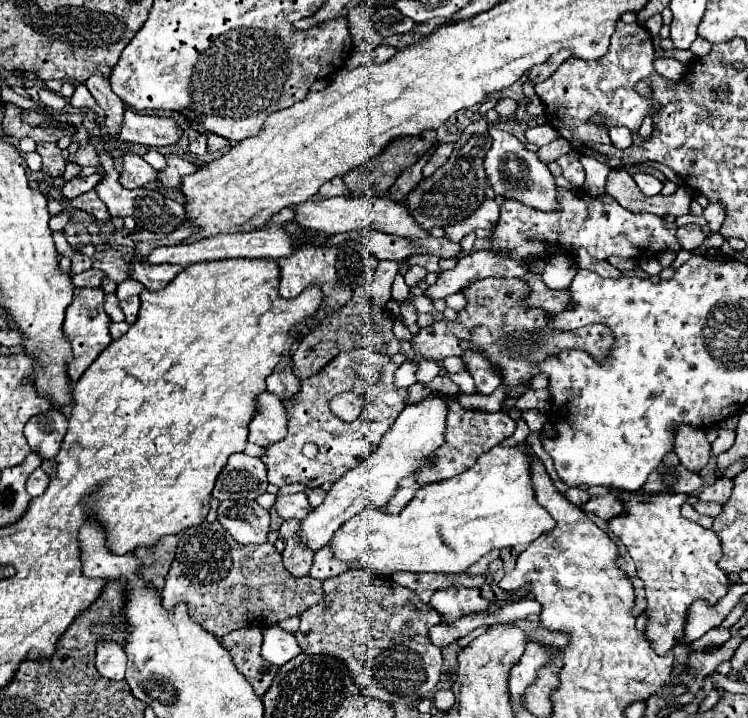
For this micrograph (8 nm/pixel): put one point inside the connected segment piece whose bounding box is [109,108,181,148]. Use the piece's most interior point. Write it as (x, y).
(153, 131)

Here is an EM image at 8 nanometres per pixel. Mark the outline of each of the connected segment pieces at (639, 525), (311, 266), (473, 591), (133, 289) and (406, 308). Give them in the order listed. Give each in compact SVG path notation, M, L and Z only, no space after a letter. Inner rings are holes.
M609 490L619 496L625 512L611 518L609 530L617 534L617 538L625 544L627 552L635 560L637 576L645 584L647 592L647 628L645 636L653 644L657 654L665 654L667 650L675 652L675 660L679 664L687 664L687 646L679 640L683 636L685 612L689 604L697 598L705 598L709 602L725 596L729 588L727 574L717 566L721 558L721 538L709 530L681 516L681 504L687 502L687 494L651 494L647 502L637 500L635 492Z
M343 242L341 246L325 246L325 248L315 248L315 246L297 246L297 250L287 256L279 258L279 268L281 268L281 284L279 284L279 296L283 298L295 298L299 296L305 288L309 286L319 286L323 292L323 304L321 308L329 310L339 310L347 302L351 302L353 292L357 286L365 286L373 280L373 274L377 270L379 260L369 252L361 242Z
M449 586L439 588L431 596L431 606L441 614L445 622L453 622L461 616L475 614L487 610L491 600L481 596L481 588L467 588L467 586Z
M127 278L123 280L119 286L117 286L117 300L121 304L121 310L125 314L125 322L127 324L133 324L137 320L137 312L139 312L139 294L141 294L143 286L141 282L133 280L133 278Z
M407 298L405 300L405 304L401 304L401 322L409 328L409 332L417 332L419 330L419 326L415 324L417 322L417 312L415 312L415 308L413 308L413 304L411 304L411 300Z

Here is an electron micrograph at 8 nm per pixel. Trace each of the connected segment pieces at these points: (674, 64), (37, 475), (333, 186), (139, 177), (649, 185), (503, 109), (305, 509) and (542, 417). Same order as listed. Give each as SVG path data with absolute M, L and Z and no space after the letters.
M657 58L655 60L655 72L669 78L669 80L677 80L681 78L681 74L685 74L685 64L681 64L677 58Z
M37 468L35 472L31 472L29 474L29 478L27 478L27 492L31 494L31 496L41 496L43 492L45 492L45 486L49 484L49 476L41 470L41 468Z
M333 178L333 180L329 180L327 184L323 184L323 186L319 188L319 194L321 194L321 196L315 196L315 198L347 196L347 188L345 188L345 184L343 184L343 180L341 180L341 178Z
M127 152L127 154L123 154L123 158L125 158L125 166L123 166L123 172L119 178L123 188L141 188L149 182L159 180L159 172L153 166L149 166L141 156Z
M635 174L633 180L637 182L639 190L641 190L645 196L655 196L655 194L659 194L661 188L663 188L663 184L661 184L657 178L649 176L649 174Z
M501 98L501 100L497 102L495 110L497 110L497 114L499 114L501 118L511 120L511 118L513 118L513 114L515 114L515 110L517 110L517 102L515 102L515 100L511 100L511 98Z
M297 492L297 494L287 494L287 496L277 496L275 510L281 518L297 518L303 520L313 508L309 506L307 494Z
M523 410L523 420L529 424L529 430L539 434L543 424L547 422L547 414L541 410Z

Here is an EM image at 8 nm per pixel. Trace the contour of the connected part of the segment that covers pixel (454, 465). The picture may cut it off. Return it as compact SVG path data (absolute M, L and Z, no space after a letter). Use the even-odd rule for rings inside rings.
M453 398L449 400L449 414L447 414L447 430L445 430L445 444L437 448L437 454L433 456L433 468L419 470L421 484L439 482L445 478L453 478L467 468L471 468L477 458L485 452L489 452L493 446L497 446L503 438L511 436L515 432L515 420L507 416L507 412L493 412L485 414L481 410L465 410L459 406Z

